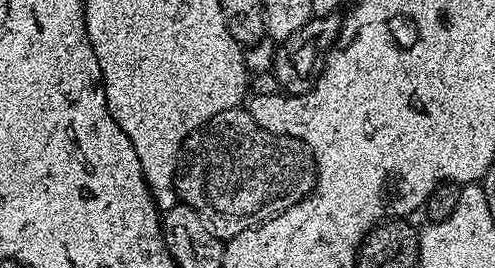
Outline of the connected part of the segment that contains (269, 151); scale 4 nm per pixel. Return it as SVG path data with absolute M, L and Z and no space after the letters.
M239 108L212 116L212 120L189 134L182 148L182 156L178 159L174 187L181 205L191 206L209 224L217 238L229 240L304 200L314 191L317 180L314 153L299 138L282 138L268 132L252 120L249 109Z

